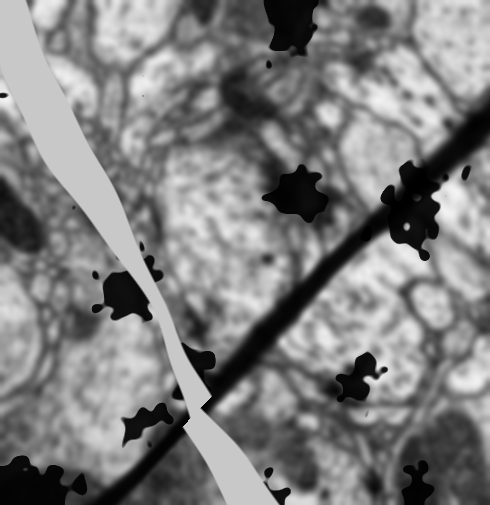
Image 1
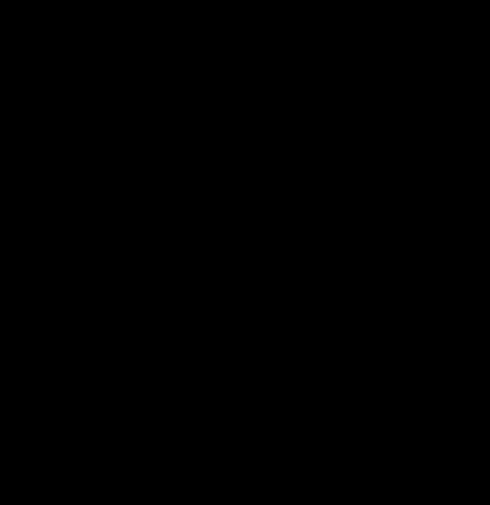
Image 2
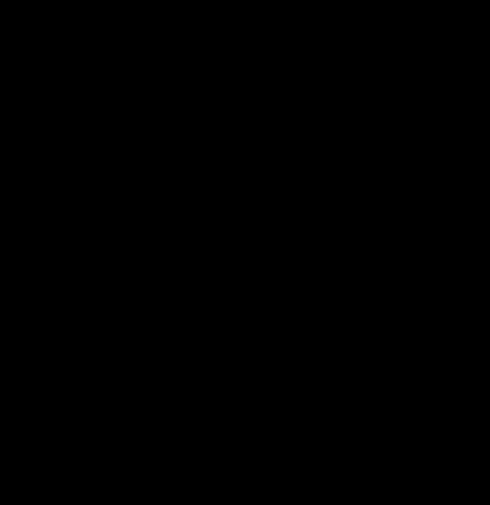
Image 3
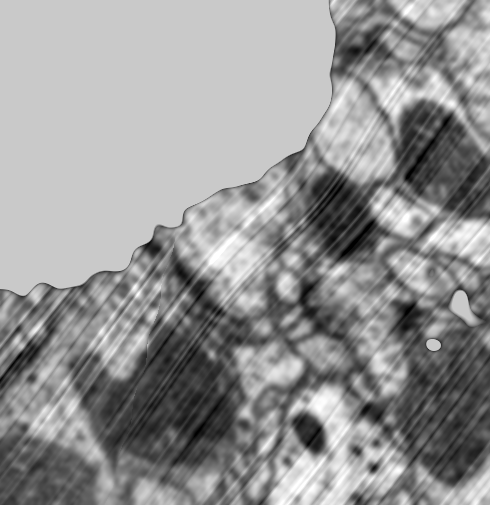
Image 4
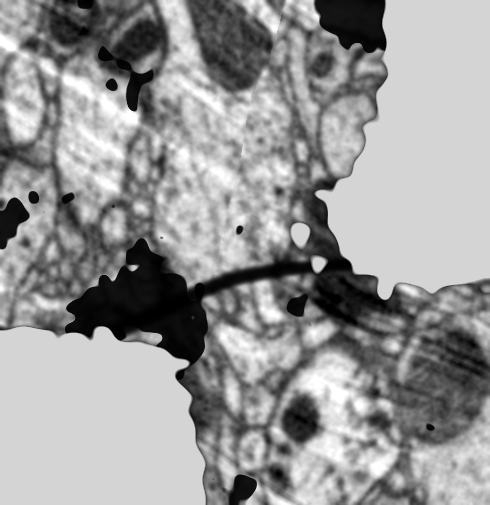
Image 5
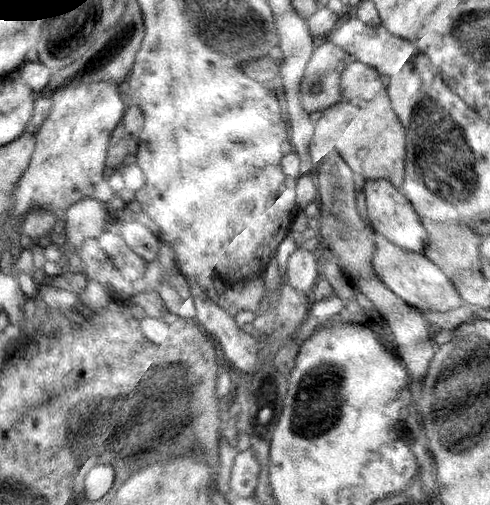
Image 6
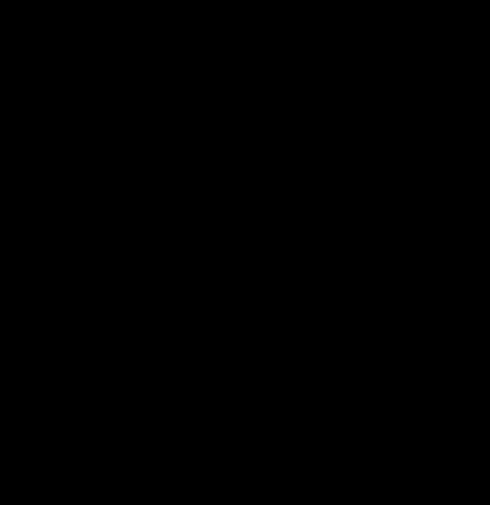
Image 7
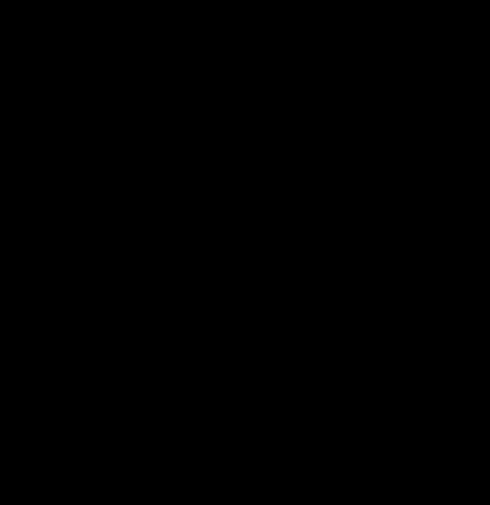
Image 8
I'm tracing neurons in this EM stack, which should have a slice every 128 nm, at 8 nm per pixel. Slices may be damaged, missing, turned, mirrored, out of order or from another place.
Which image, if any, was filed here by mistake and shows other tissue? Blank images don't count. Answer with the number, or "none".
none

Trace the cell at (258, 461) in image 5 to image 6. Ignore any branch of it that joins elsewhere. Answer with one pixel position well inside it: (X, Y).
(245, 474)

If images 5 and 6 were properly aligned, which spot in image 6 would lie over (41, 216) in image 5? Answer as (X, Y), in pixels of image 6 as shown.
(13, 183)

